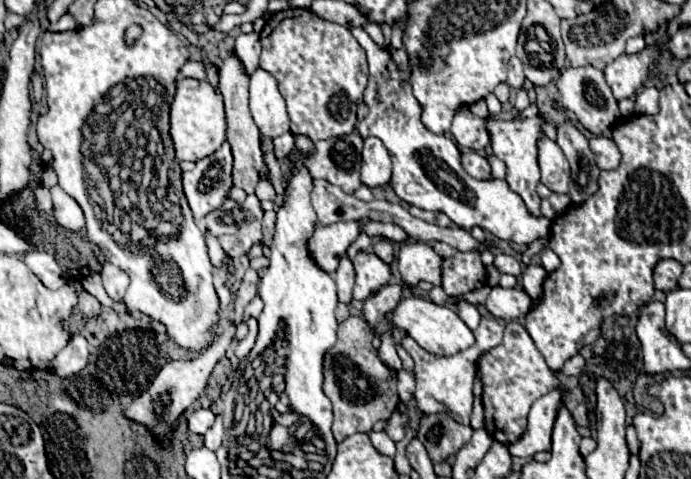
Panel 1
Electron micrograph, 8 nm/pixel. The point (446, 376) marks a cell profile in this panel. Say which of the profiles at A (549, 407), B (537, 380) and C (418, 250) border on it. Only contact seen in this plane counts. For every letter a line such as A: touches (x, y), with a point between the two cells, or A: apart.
A: apart
B: touches (492, 347)
C: apart

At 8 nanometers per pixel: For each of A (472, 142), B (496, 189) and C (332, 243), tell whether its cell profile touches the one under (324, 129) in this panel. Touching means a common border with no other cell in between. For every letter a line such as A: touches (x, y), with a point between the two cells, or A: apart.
A: apart
B: touches (366, 60)
C: apart

